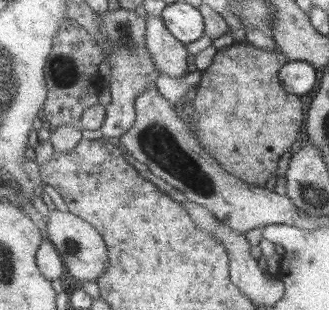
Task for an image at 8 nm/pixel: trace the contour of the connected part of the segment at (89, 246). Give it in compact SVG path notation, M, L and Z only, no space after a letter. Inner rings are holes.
M70 210L68 212L50 211L45 234L61 254L68 274L82 283L90 282L90 280L98 281L98 278L102 278L102 274L108 270L110 255L108 255L108 247L106 247L102 234L94 228L94 225Z

